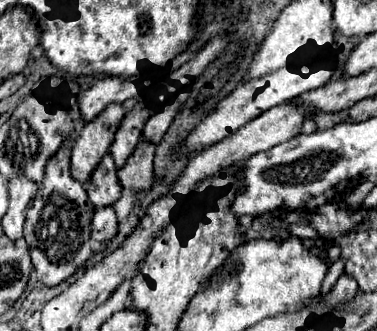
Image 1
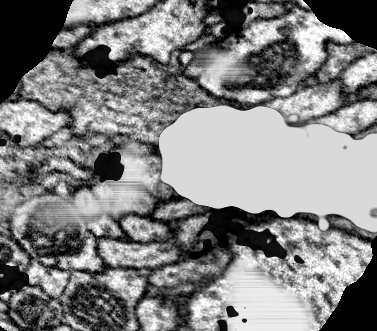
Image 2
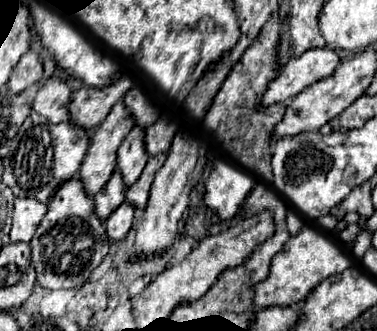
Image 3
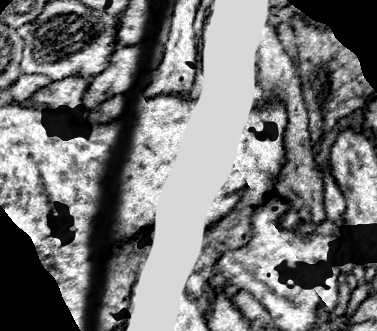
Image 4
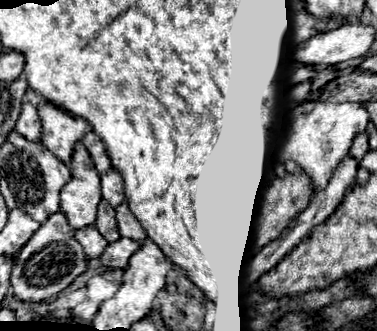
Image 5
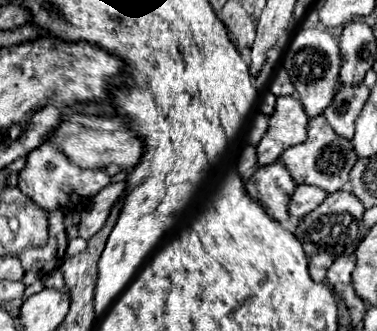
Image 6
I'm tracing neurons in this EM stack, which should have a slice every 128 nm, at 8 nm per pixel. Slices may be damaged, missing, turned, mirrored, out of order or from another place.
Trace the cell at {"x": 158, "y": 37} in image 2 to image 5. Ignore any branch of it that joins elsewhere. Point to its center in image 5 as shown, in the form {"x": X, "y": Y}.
{"x": 355, "y": 237}

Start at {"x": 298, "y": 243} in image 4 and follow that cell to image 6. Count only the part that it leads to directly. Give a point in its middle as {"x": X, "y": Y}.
{"x": 55, "y": 181}

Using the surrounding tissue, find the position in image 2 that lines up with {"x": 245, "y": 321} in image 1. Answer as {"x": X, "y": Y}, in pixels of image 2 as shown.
{"x": 98, "y": 39}

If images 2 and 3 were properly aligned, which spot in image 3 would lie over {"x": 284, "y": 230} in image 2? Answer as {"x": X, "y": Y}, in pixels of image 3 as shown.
{"x": 162, "y": 72}

